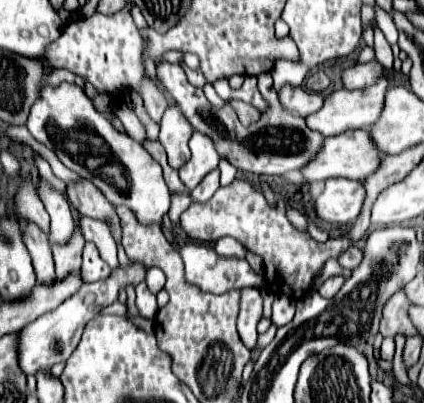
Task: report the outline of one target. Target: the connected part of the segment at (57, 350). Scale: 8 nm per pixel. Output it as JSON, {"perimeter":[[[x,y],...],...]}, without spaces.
{"perimeter":[[[132,263],[130,267],[114,269],[108,279],[102,279],[102,281],[96,281],[96,283],[84,283],[62,305],[58,305],[56,309],[40,315],[34,323],[30,323],[24,329],[20,329],[16,333],[16,337],[18,337],[16,351],[18,351],[20,369],[26,375],[36,375],[38,369],[46,369],[46,367],[52,367],[52,365],[56,365],[60,361],[66,361],[72,355],[72,351],[76,349],[86,323],[90,319],[94,319],[94,315],[100,313],[102,307],[114,303],[118,299],[118,291],[120,289],[124,289],[130,283],[138,285],[140,281],[144,281],[144,273],[146,273],[146,267],[140,265],[140,263]]]}

